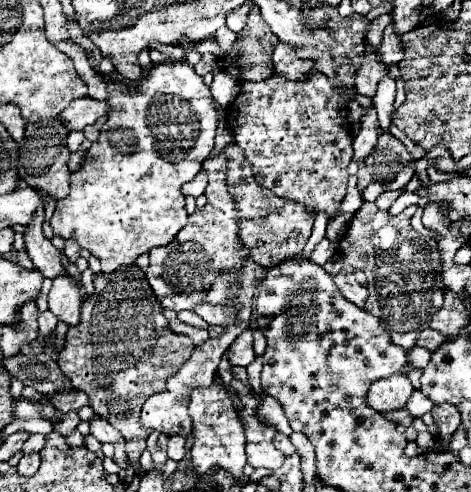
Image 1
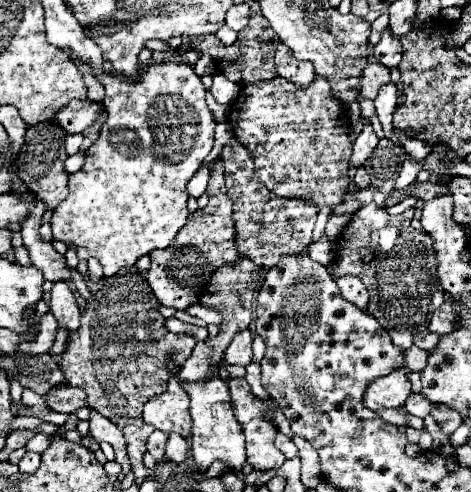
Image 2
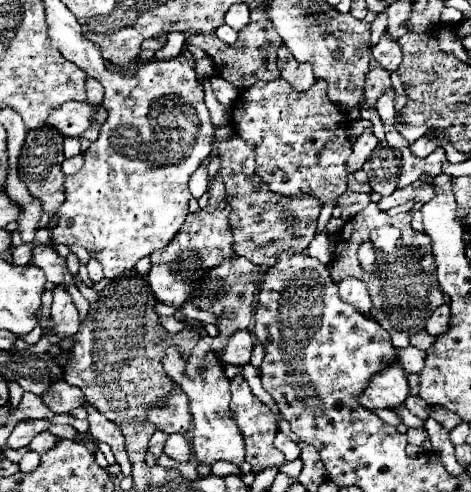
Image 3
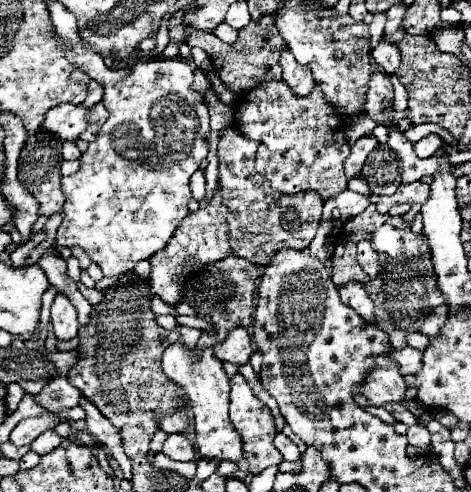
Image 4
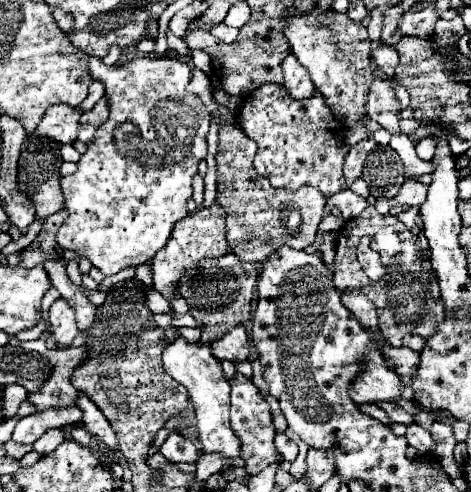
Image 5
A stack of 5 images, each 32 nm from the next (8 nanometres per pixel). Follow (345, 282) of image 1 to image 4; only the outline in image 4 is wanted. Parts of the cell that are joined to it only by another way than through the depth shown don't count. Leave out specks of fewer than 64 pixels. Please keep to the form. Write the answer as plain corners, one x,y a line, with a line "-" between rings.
348,282
338,288
340,300
348,306
352,306
366,322
374,322
374,304
368,298
366,286
362,282

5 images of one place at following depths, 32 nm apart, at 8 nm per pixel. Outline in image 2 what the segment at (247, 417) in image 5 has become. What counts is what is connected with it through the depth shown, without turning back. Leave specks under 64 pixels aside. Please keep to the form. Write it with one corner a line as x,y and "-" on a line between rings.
232,378
230,380
230,394
232,394
232,406
236,412
236,418
246,434
246,456
248,456
248,464
252,464
252,468
270,468
270,470
278,470
286,456
274,446
274,436
276,436
276,428
270,422
270,414
266,412
266,404
256,398
248,386
246,380
242,378

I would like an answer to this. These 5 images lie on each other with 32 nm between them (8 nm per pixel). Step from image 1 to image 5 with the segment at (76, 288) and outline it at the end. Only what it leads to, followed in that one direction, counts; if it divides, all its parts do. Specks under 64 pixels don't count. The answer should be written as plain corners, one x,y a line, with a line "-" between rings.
58,298
50,306
50,320
48,322
52,326
52,334
56,338
56,344
70,344
78,336
76,312
72,312
72,306
64,298

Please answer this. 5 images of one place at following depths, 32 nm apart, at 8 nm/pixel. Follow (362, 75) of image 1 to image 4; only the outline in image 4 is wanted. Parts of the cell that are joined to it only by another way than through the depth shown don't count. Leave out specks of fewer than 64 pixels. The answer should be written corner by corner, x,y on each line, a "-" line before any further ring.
382,70
372,72
370,82
368,82
368,92
366,92
364,110
368,110
374,120
390,126
392,120
386,118
386,116
382,116
380,110
382,110
382,102
384,102
384,100
392,100
392,96
394,96
394,90
392,90
390,76
388,76
386,72
382,72

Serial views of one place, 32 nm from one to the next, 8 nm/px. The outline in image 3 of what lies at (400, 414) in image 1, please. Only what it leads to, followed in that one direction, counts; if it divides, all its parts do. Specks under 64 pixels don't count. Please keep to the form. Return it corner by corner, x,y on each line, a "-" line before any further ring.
372,410
376,416
380,416
386,424
392,424
392,426
398,426
402,424
402,418
398,416
396,410

